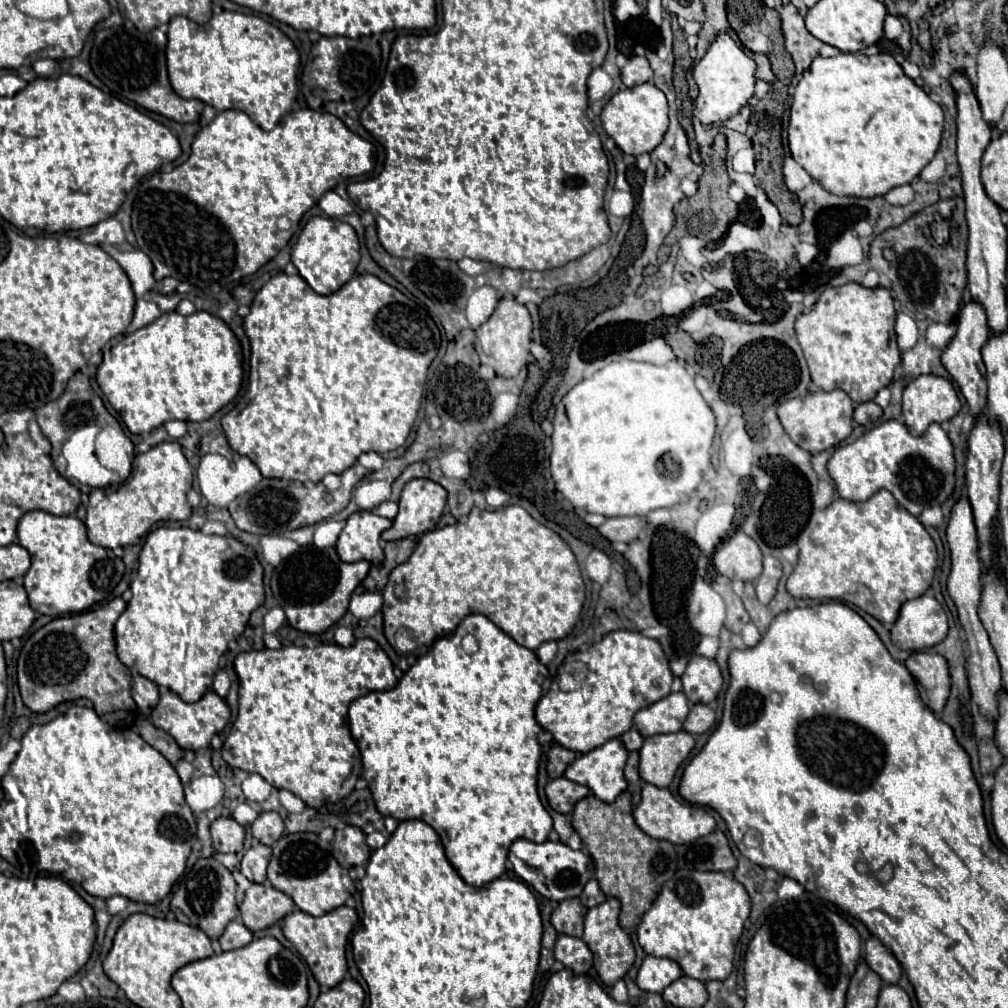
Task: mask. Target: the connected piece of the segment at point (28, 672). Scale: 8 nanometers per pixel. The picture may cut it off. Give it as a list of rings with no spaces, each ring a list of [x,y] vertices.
[[[115,597],[115,599],[111,599],[109,603],[105,603],[97,609],[57,617],[51,623],[47,623],[45,627],[41,627],[39,631],[35,631],[27,639],[27,643],[23,645],[21,655],[17,659],[17,683],[19,683],[19,689],[21,689],[23,703],[31,711],[45,713],[59,703],[73,701],[73,699],[79,699],[79,697],[93,701],[95,711],[99,715],[109,713],[109,711],[117,711],[117,709],[137,711],[137,705],[131,699],[131,669],[125,667],[119,661],[117,651],[115,651],[115,635],[113,635],[115,621],[125,611],[125,607],[127,607],[127,603],[121,597]]]

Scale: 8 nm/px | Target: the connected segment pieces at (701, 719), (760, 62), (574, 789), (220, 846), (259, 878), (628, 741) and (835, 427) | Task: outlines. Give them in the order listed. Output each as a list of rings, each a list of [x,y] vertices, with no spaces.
[[[697,703],[691,707],[691,713],[687,715],[683,729],[691,735],[701,735],[709,731],[715,725],[715,711],[703,703]]]
[[[755,53],[755,61],[757,61],[757,73],[755,73],[755,77],[757,77],[757,79],[763,79],[763,81],[767,81],[767,83],[773,83],[773,81],[775,81],[775,75],[773,75],[773,71],[771,71],[771,63],[769,63],[767,55]]]
[[[559,777],[559,779],[553,779],[551,783],[547,783],[545,787],[545,793],[547,793],[547,799],[549,799],[549,805],[559,811],[559,813],[571,813],[575,803],[583,797],[587,797],[589,789],[579,785],[579,783],[573,783],[565,777]]]
[[[219,817],[211,825],[213,847],[219,853],[237,853],[245,843],[245,829],[233,817]]]
[[[255,843],[245,855],[243,855],[243,861],[241,861],[241,873],[253,881],[253,883],[263,883],[267,877],[267,865],[269,865],[269,859],[271,859],[271,847],[267,845],[261,845],[261,843]]]
[[[633,727],[633,729],[629,729],[627,733],[621,735],[621,741],[625,743],[627,751],[639,751],[641,745],[643,745],[643,735]]]
[[[835,389],[829,393],[827,391],[815,391],[803,399],[797,397],[797,399],[783,401],[777,409],[777,415],[779,415],[779,421],[785,427],[787,435],[801,449],[805,449],[813,455],[839,445],[853,431],[853,401],[841,389]]]

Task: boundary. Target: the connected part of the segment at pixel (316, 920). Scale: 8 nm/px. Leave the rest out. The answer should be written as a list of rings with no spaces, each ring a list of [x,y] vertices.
[[[345,905],[329,911],[323,917],[311,917],[311,915],[295,909],[293,913],[289,913],[283,919],[283,933],[295,945],[295,949],[303,955],[303,959],[311,967],[317,983],[323,987],[335,987],[347,973],[345,947],[347,947],[347,937],[355,923],[357,923],[355,909],[349,909]]]

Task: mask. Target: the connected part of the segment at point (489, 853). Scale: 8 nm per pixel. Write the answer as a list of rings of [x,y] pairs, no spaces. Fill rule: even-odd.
[[[467,615],[459,627],[449,635],[439,639],[431,651],[427,655],[423,655],[405,675],[403,679],[397,683],[395,689],[391,691],[371,691],[359,699],[355,699],[349,705],[349,729],[351,735],[361,751],[363,757],[363,777],[369,783],[369,789],[373,793],[375,805],[379,809],[379,813],[395,817],[397,821],[405,821],[405,819],[421,819],[425,823],[429,823],[437,835],[443,841],[445,847],[445,855],[451,861],[451,865],[457,869],[457,873],[463,877],[465,883],[469,885],[485,885],[497,877],[501,877],[501,873],[505,871],[505,861],[509,855],[509,847],[515,839],[525,837],[533,843],[545,843],[549,837],[549,831],[553,829],[553,819],[547,813],[547,809],[543,807],[539,793],[537,793],[537,773],[539,773],[539,759],[541,759],[541,745],[537,741],[537,735],[543,731],[543,727],[537,723],[535,719],[535,705],[541,697],[543,691],[543,681],[547,679],[549,671],[547,667],[537,659],[535,651],[521,647],[519,643],[515,643],[505,631],[501,631],[489,617],[485,615]],[[471,633],[477,643],[479,643],[479,651],[475,655],[467,655],[461,649],[461,639]]]

